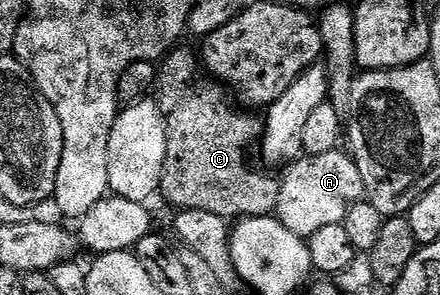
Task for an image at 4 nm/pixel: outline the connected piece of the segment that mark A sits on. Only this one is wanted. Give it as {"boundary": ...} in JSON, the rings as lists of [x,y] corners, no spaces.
{"boundary":[[[341,153],[326,154],[323,158],[302,157],[292,163],[284,171],[285,178],[280,179],[281,191],[275,216],[300,238],[309,239],[319,232],[319,228],[327,228],[327,224],[344,223],[347,212],[351,212],[355,203],[365,198],[359,168],[348,153]]]}

